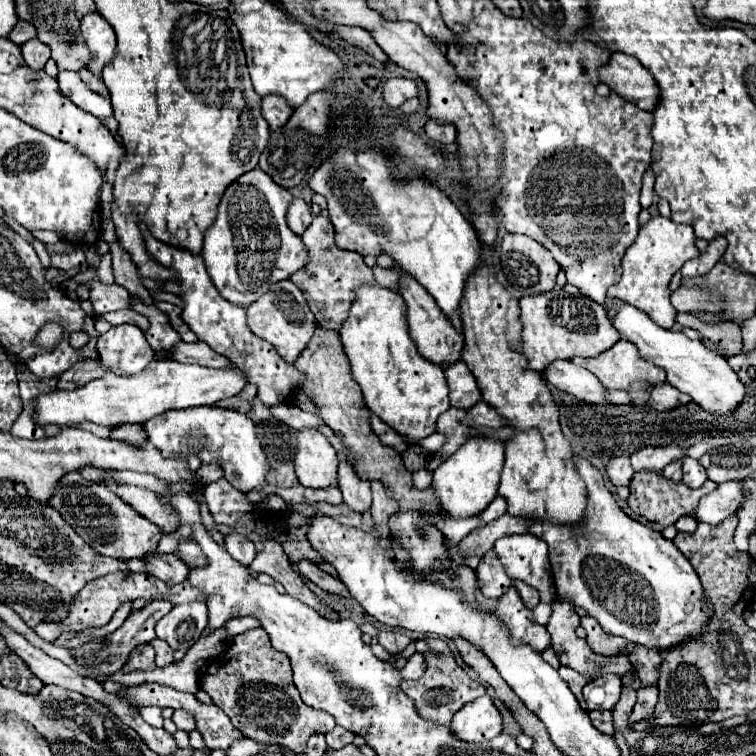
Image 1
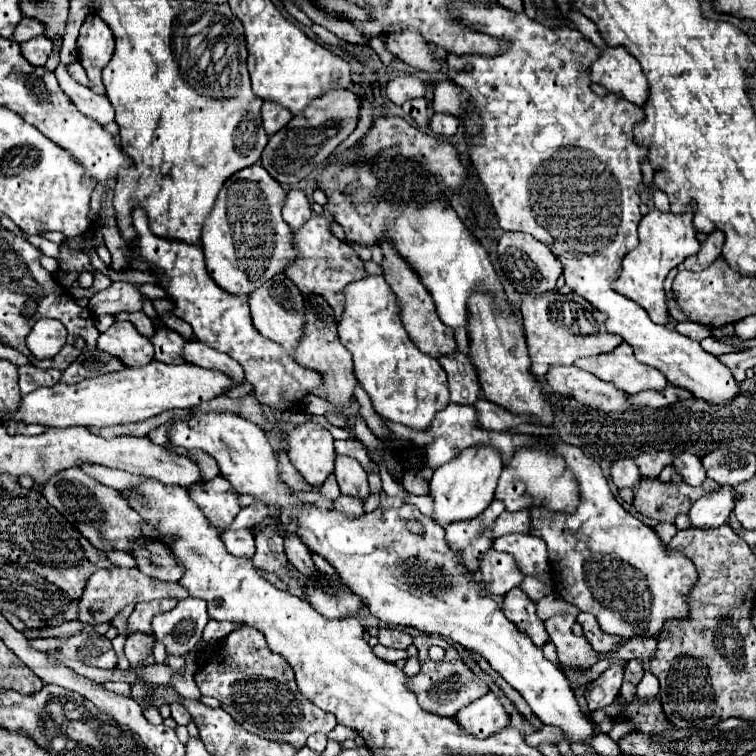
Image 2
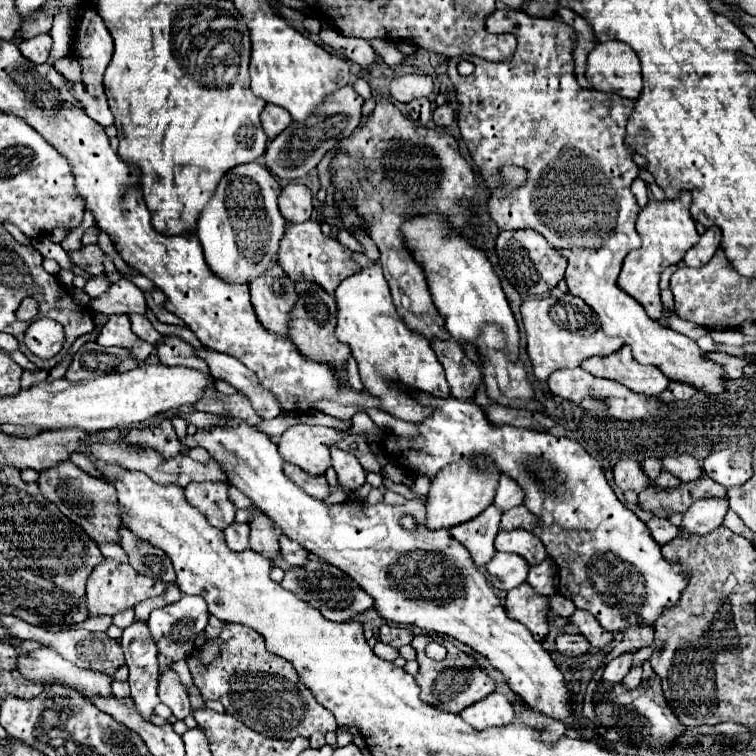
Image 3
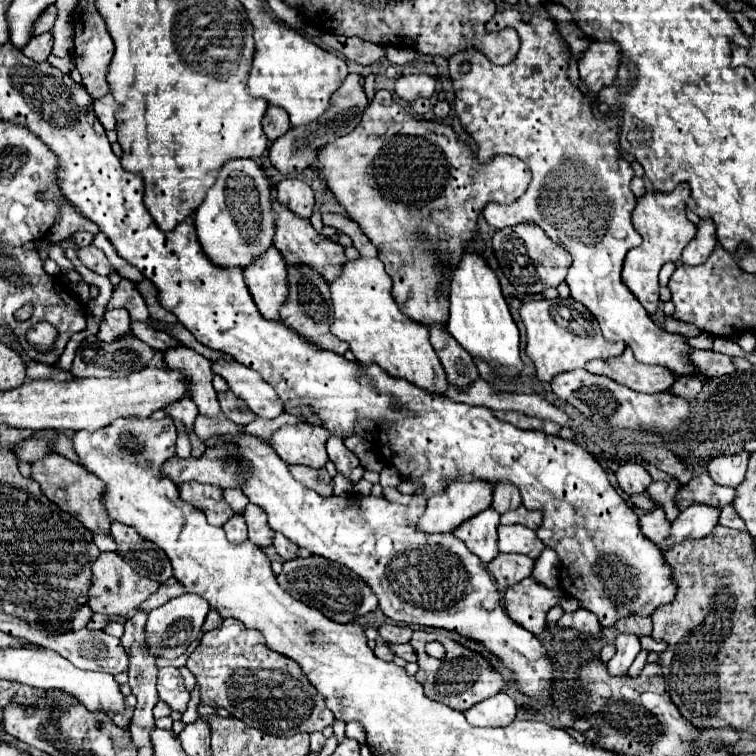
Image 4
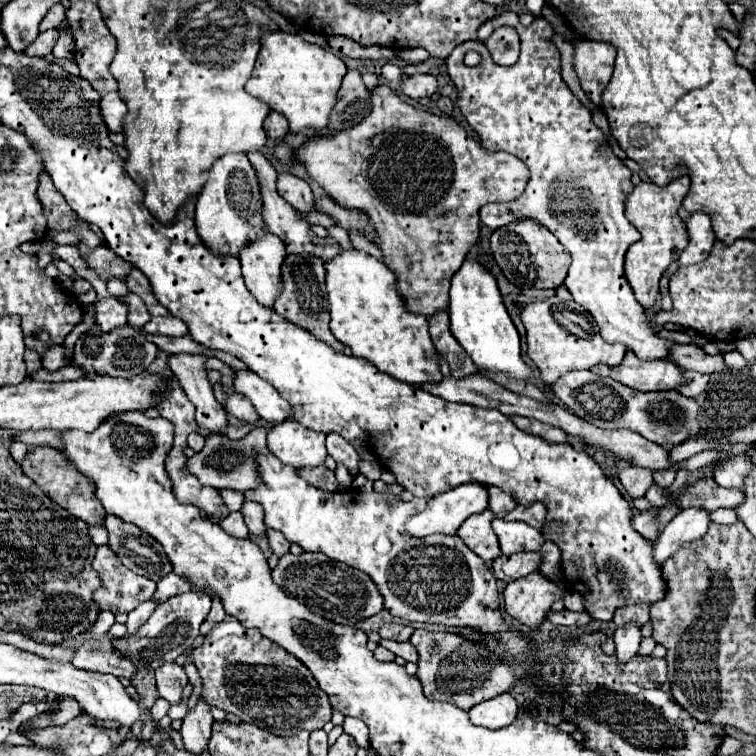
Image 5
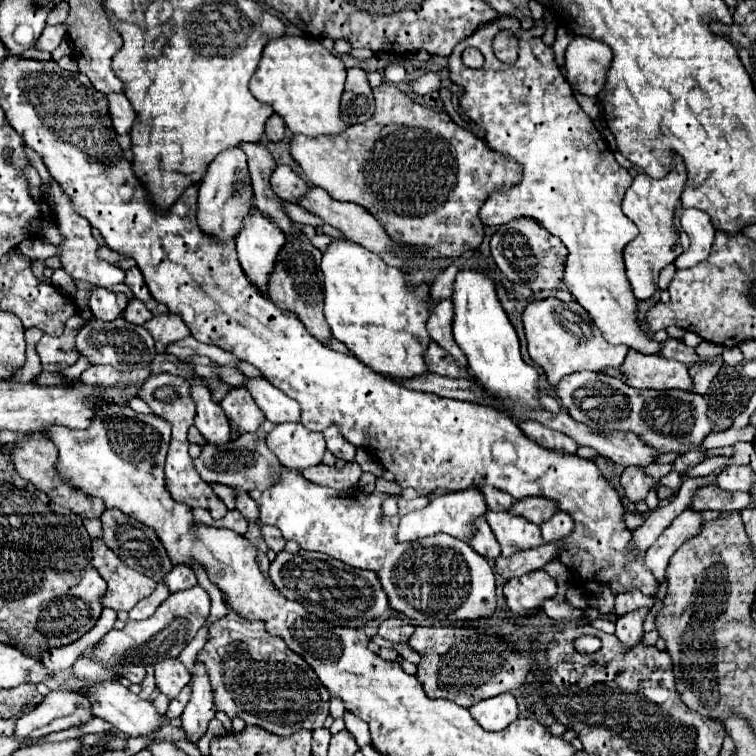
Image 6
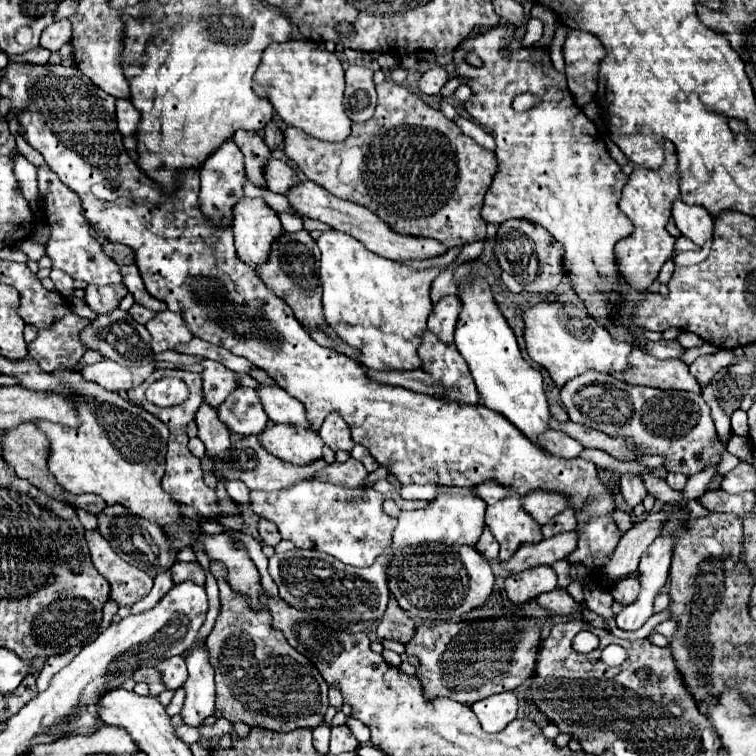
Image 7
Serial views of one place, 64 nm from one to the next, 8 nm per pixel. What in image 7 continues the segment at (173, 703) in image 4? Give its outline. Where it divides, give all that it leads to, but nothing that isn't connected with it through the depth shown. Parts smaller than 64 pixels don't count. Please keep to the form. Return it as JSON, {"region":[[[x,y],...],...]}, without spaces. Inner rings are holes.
{"region":[[[172,656],[172,658],[164,660],[158,668],[160,668],[160,674],[164,678],[166,688],[176,690],[186,682],[188,674],[186,674],[186,662],[182,656]]]}

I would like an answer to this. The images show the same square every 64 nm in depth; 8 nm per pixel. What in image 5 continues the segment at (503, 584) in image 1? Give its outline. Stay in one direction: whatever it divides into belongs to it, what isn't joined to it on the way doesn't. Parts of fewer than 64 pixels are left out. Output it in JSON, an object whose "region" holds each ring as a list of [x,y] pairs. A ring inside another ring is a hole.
{"region":[[[516,552],[512,556],[498,556],[492,562],[492,570],[498,580],[512,582],[522,576],[528,576],[530,572],[536,572],[540,568],[540,562],[540,552]]]}

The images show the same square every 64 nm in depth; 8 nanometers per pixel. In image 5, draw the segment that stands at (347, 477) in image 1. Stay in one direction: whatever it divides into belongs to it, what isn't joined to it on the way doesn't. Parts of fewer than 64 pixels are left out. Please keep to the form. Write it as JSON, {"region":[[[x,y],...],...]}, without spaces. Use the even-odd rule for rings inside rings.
{"region":[[[332,432],[328,434],[326,448],[336,462],[342,462],[350,472],[358,472],[358,452],[350,442],[346,442],[342,436],[336,436],[336,432]]]}

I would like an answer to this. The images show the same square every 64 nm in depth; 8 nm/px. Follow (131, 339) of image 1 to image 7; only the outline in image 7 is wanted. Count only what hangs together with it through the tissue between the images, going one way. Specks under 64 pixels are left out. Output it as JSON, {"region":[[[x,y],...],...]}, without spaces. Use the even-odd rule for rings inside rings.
{"region":[[[108,284],[108,286],[88,286],[84,300],[96,314],[106,314],[118,306],[118,302],[126,296],[124,284]]]}

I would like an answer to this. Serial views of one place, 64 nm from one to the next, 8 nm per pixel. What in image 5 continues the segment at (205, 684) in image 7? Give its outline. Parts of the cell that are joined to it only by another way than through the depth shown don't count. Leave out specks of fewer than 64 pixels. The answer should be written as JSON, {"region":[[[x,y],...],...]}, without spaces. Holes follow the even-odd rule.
{"region":[[[200,696],[196,706],[190,708],[188,714],[184,716],[182,730],[180,730],[184,746],[192,754],[200,754],[206,748],[206,744],[210,740],[212,724],[214,724],[214,718],[210,714],[210,704],[204,700],[204,696]]]}

